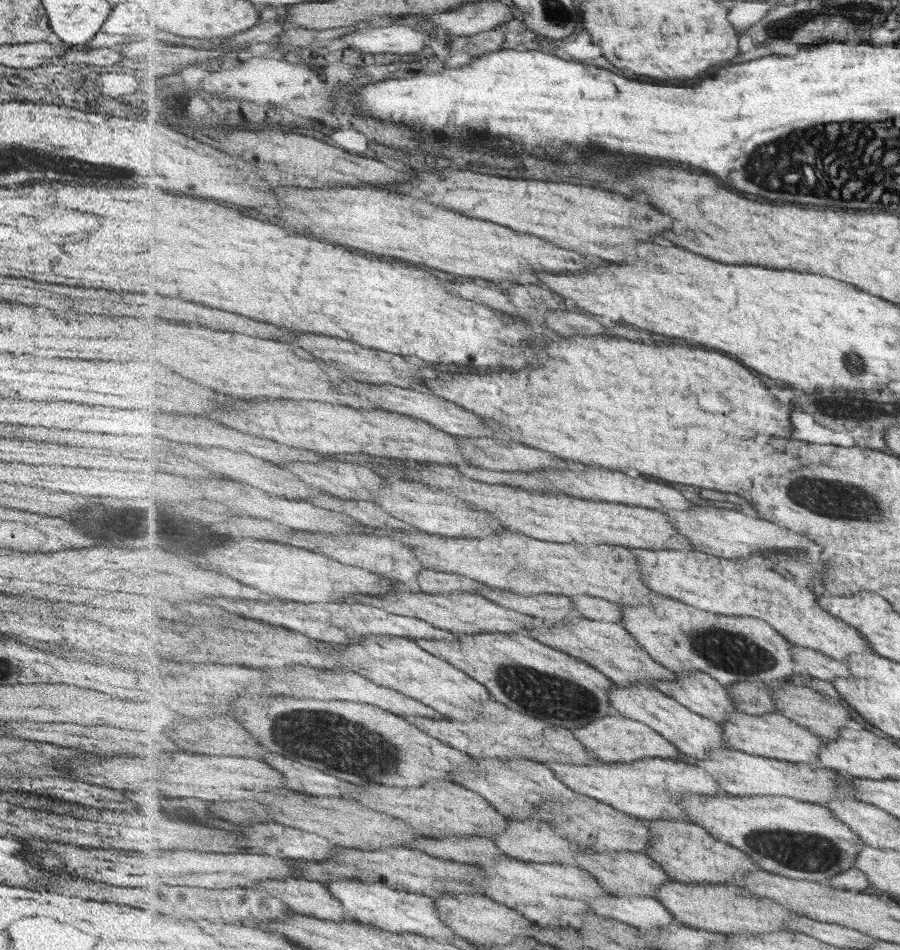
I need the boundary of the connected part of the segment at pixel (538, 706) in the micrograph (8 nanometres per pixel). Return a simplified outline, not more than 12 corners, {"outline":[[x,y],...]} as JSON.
{"outline":[[527,633],[414,641],[493,700],[573,729],[617,714],[603,671]]}

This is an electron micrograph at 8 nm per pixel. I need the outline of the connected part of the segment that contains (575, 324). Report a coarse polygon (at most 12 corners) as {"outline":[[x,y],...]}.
{"outline":[[549,309],[546,327],[560,337],[609,334],[611,328],[582,313]]}

